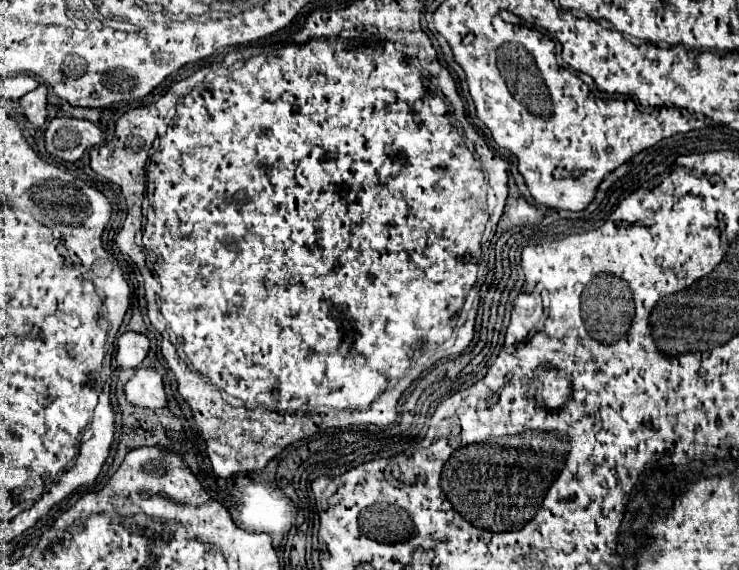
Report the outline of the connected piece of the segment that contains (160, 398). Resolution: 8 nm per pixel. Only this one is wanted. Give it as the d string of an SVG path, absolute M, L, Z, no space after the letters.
M138 368L126 384L126 398L140 408L164 408L166 392L162 376L152 368Z

